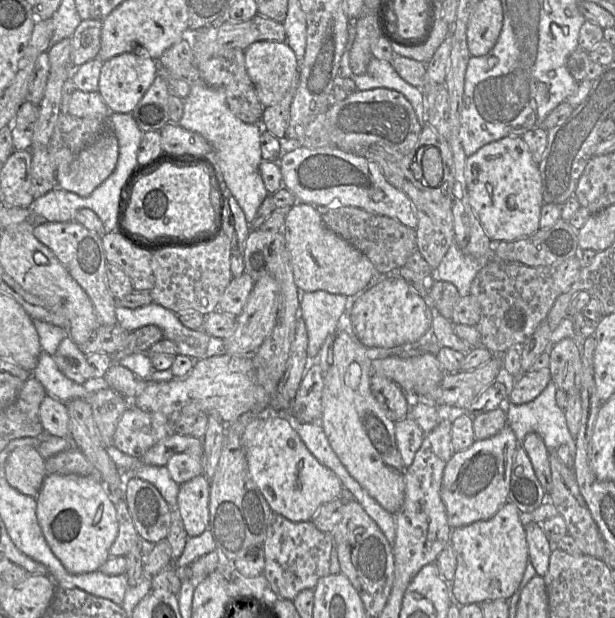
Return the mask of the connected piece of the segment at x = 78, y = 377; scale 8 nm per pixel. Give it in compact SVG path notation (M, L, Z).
M65 337L53 355L59 370L69 379L83 384L93 377L93 371L87 362L87 355L83 354L78 345Z

